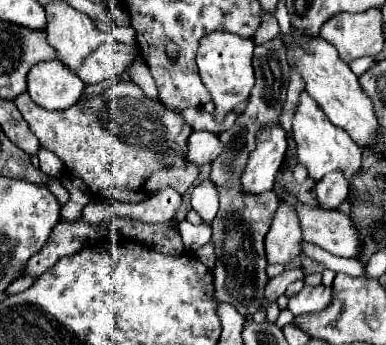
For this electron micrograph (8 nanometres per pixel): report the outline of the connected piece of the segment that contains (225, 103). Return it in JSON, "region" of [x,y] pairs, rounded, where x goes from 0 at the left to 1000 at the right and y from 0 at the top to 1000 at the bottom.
{"region":[[[544,93],[518,116],[508,186],[528,249],[549,272],[549,296],[560,307],[549,336],[565,359],[580,354],[585,330],[601,325],[606,307],[617,307],[622,296],[642,296],[648,284],[648,267],[658,255],[653,151],[658,151],[658,122],[648,110],[627,110],[591,93]]]}

